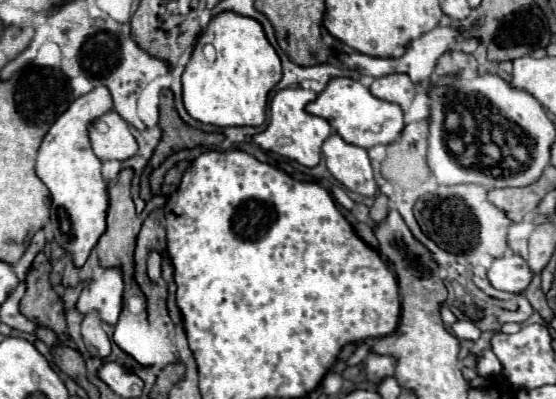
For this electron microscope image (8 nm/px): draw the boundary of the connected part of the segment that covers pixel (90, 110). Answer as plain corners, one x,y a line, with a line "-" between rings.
96,87
84,97
78,97
50,127
44,135
36,157
36,175
50,189
52,211
50,211
50,233
54,241
72,255
72,263
82,267
106,231
108,191
106,181
100,173
102,161
94,155
86,127
112,109
112,97
108,87

